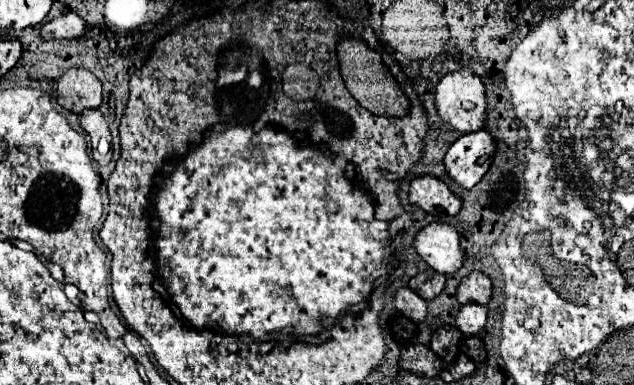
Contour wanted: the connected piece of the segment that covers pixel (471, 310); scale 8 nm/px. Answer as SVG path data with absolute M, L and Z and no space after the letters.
M465 304L455 314L455 328L461 330L465 336L477 334L487 320L487 308L481 304Z

